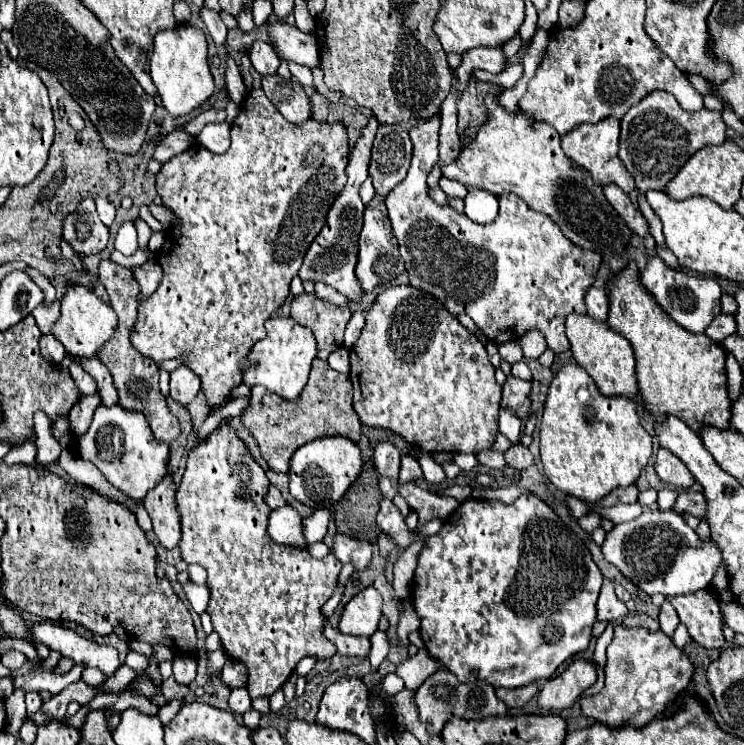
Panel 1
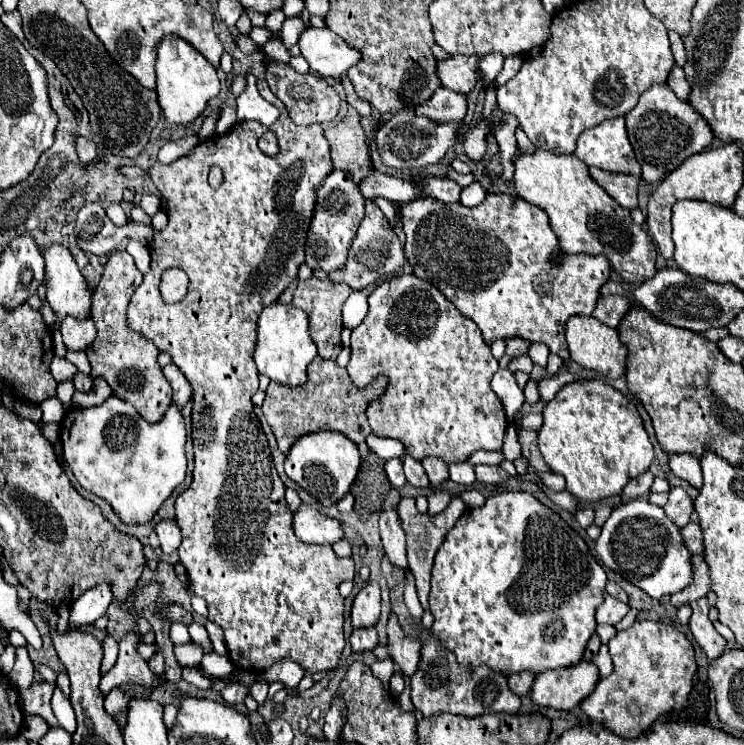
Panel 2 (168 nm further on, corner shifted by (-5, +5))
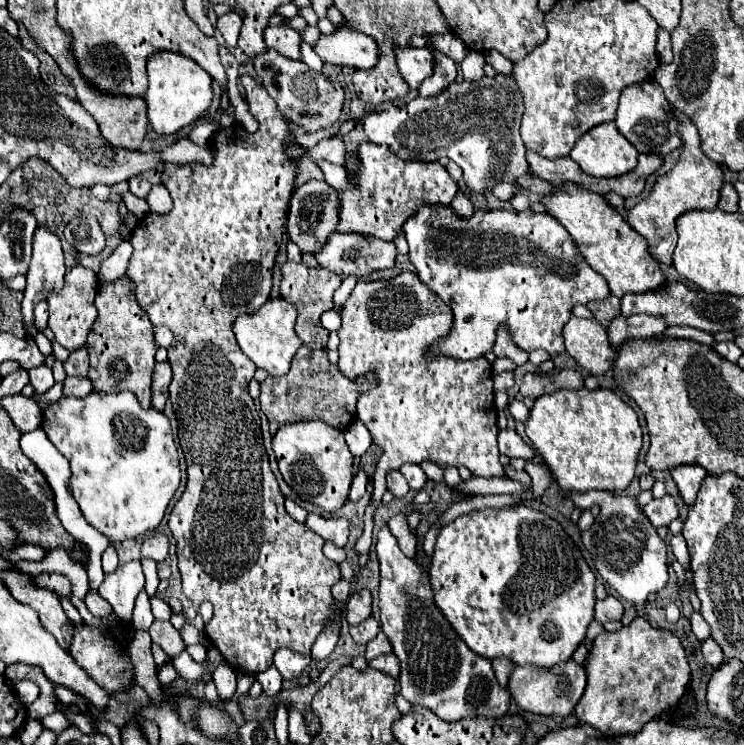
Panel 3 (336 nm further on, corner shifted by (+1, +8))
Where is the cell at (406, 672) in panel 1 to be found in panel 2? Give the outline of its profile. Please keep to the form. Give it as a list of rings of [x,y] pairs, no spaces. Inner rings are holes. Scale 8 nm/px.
[[[391,611],[389,615],[389,625],[387,625],[387,633],[389,633],[389,655],[393,661],[397,661],[397,665],[401,667],[401,673],[411,677],[415,673],[415,669],[419,667],[419,643],[411,637],[407,637],[403,633],[403,629],[397,623],[395,613]]]

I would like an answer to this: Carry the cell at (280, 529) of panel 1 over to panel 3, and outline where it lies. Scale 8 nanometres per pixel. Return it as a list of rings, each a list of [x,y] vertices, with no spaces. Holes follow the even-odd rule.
[[[309,514],[305,524],[315,534],[319,534],[323,540],[331,540],[337,546],[345,546],[347,544],[347,536],[349,536],[347,518],[323,518],[319,514]]]

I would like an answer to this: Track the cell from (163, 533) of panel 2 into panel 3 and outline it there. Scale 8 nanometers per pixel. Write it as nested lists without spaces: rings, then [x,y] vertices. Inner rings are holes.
[[[153,534],[141,546],[141,558],[151,558],[155,562],[163,562],[169,552],[169,540],[163,534]]]

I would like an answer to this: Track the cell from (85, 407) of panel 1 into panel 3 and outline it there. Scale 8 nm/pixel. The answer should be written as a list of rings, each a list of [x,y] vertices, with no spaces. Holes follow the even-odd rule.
[[[81,346],[81,350],[73,350],[69,354],[69,358],[63,362],[63,368],[69,376],[87,376],[89,354],[87,354],[85,346]]]

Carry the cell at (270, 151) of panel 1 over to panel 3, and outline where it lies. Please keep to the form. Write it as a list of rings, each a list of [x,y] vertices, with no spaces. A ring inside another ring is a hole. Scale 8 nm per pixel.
[[[249,74],[241,76],[241,82],[243,82],[243,88],[245,88],[245,98],[249,102],[251,114],[259,122],[259,130],[255,134],[249,134],[239,124],[233,124],[231,128],[221,128],[217,132],[215,140],[213,140],[215,162],[209,168],[201,166],[201,164],[185,164],[185,166],[165,164],[163,186],[171,192],[173,210],[169,214],[163,214],[163,216],[147,214],[139,220],[135,232],[131,232],[131,238],[129,238],[129,242],[133,246],[133,254],[131,254],[125,276],[135,282],[137,302],[149,314],[151,324],[153,326],[167,326],[175,334],[173,346],[169,348],[169,354],[167,354],[167,360],[169,360],[171,370],[173,370],[173,380],[169,384],[169,400],[173,404],[173,412],[175,412],[177,422],[179,422],[179,444],[181,444],[183,454],[185,454],[189,480],[187,480],[187,488],[183,492],[183,496],[179,498],[179,502],[175,504],[175,508],[169,516],[169,530],[171,530],[173,538],[177,540],[177,558],[179,558],[179,570],[181,570],[181,578],[183,578],[183,594],[193,604],[201,604],[203,600],[213,604],[213,620],[209,620],[205,624],[207,638],[223,654],[223,658],[229,662],[229,666],[235,668],[235,672],[257,674],[257,672],[267,670],[273,664],[273,654],[279,648],[289,648],[289,650],[299,652],[299,654],[309,654],[311,652],[311,646],[315,644],[317,636],[323,630],[323,620],[329,618],[331,586],[341,580],[341,574],[339,574],[339,566],[325,558],[325,554],[321,550],[323,548],[323,538],[313,534],[305,524],[301,526],[299,522],[295,522],[285,510],[285,498],[283,498],[283,494],[279,490],[279,484],[277,484],[277,480],[275,480],[275,476],[269,468],[267,452],[265,452],[265,446],[263,446],[263,440],[261,440],[259,414],[255,410],[253,398],[247,392],[247,384],[253,378],[255,366],[253,366],[253,362],[249,362],[249,358],[245,358],[245,354],[241,354],[241,348],[237,346],[235,334],[231,330],[237,316],[257,312],[257,308],[269,300],[271,280],[273,280],[271,272],[273,272],[273,264],[275,264],[275,256],[277,256],[277,246],[281,242],[281,230],[283,230],[283,224],[285,224],[285,214],[287,214],[289,198],[291,198],[291,192],[293,192],[293,180],[295,180],[295,172],[297,172],[297,164],[287,160],[285,150],[283,150],[283,144],[293,142],[293,138],[287,132],[287,122],[281,120],[281,112],[277,112],[277,104],[267,94],[267,90],[263,86],[259,86]]]

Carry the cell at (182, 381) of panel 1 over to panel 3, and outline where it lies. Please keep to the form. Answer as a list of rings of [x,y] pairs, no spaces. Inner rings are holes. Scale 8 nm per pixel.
[[[167,362],[155,364],[153,368],[153,398],[151,406],[157,410],[165,408],[165,402],[169,398],[169,382],[171,382],[171,366]]]

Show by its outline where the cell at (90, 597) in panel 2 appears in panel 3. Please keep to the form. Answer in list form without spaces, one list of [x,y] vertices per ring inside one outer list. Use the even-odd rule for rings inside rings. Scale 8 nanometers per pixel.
[[[107,548],[107,550],[103,552],[103,572],[109,574],[109,572],[113,572],[117,566],[119,566],[117,552],[115,552],[113,548]]]

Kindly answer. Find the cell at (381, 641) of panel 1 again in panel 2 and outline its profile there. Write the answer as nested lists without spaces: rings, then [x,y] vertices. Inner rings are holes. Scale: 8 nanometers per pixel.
[[[375,661],[371,665],[371,671],[383,683],[383,687],[387,689],[389,687],[389,679],[393,675],[393,661]]]

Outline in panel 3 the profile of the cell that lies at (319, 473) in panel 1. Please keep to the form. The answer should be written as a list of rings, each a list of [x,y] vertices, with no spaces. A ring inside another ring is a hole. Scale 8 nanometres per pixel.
[[[317,420],[291,422],[279,428],[277,436],[273,436],[273,452],[283,480],[301,500],[313,502],[325,512],[335,512],[347,502],[353,480],[353,456],[347,448],[343,432]]]

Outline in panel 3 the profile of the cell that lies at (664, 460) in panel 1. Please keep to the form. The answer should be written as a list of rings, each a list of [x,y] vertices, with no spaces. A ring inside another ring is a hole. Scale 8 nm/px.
[[[677,466],[671,470],[671,476],[679,488],[679,496],[683,498],[685,506],[693,506],[697,498],[697,490],[705,480],[707,472],[701,470],[701,466]]]

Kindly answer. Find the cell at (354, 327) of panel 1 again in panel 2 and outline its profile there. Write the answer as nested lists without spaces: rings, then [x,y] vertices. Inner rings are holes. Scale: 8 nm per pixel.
[[[363,291],[351,293],[343,307],[343,325],[355,329],[367,315],[367,295]]]

